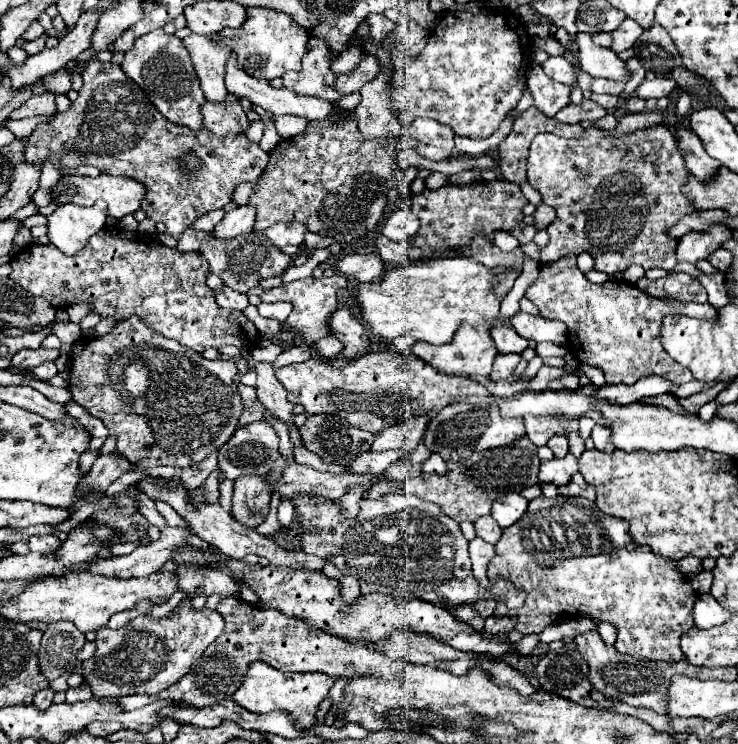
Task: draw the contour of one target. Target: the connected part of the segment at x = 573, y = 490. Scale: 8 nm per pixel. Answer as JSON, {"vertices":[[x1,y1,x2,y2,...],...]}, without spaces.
{"vertices":[[576,472,576,476,572,476,572,480,568,484,558,488,558,494,562,494,562,496,582,496,582,498,588,498,588,500,596,500,594,486,588,484,578,472]]}

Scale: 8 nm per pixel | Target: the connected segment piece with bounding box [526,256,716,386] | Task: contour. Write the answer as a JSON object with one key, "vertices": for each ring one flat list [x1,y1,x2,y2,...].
{"vertices":[[564,256,554,264,542,264,540,276,526,290,526,298,534,302,540,316,550,320,562,320,568,326,568,350,580,364,590,364,604,370,608,384,636,384,646,376,660,376,674,384,694,379,688,369,664,352,660,340,660,326,668,314,688,314,694,318,716,316,716,310,706,304,662,300,654,298,624,280,608,280,604,284,592,284,576,266,576,256]]}

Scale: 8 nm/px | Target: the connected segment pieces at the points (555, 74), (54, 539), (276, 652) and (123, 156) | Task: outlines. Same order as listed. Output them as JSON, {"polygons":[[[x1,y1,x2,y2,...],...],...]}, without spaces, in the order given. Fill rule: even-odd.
{"polygons":[[[550,56,544,64,542,70,546,72,548,78,562,82,566,86,574,84,574,72,572,72,572,64,564,58,564,56]],[[46,534,46,536,32,536,30,538,30,542,28,542,28,546,30,546,30,550,32,552,38,552,38,554,44,554,44,556,48,556,48,554,56,554,56,550,60,548,60,538,58,536,54,536,54,534]],[[224,598,220,600,216,612,226,622,224,632,214,640,212,646,206,648,200,660,192,664,186,676,182,676,176,684,166,688,164,692,156,696,122,696,122,698,100,698,100,700,112,700,114,704,120,704,124,712,132,712,136,708,142,708,154,700,172,700,182,704,192,704,196,708,206,708,216,702,228,700,240,682,244,680,244,674,248,666,256,660,266,662,268,666,282,670,282,672,322,672,328,676,354,676,354,674,376,674,380,678,394,678,402,668,402,660,390,660,384,654,376,650,368,650,362,642,346,642,340,636,332,636,324,630,318,630,310,626,304,620,288,618,272,608,258,608,238,598]],[[90,58,86,62,82,78,84,86,78,90,78,98,70,104,70,108,56,114,52,122,38,126,26,140,26,160,42,164,44,158,50,158,56,168,78,168,88,164,112,176,130,176,134,180,140,180,146,186,142,210,152,222,164,222,168,236,180,238,180,234,198,216,210,210,220,210,230,202,232,190,238,184,256,182,268,164,268,154,256,142,250,142,244,134,218,138,212,136,212,132,208,132,206,128,200,128,202,132,192,132,190,128,180,128,178,124,164,120,164,116,160,116,160,112,156,112,156,108,150,104,148,96,144,96,144,92,134,84,134,80,128,80,128,76,124,76,118,64],[184,152,200,154,200,164,204,164,204,168,200,168,196,176,184,176,184,172,180,172,180,156,184,156]]]}

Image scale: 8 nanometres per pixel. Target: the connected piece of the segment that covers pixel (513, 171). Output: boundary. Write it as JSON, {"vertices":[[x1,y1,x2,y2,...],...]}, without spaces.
{"vertices":[[538,108,524,110,510,132,498,146,498,170,504,180,514,184,526,182,526,160,530,142,540,132,554,132,562,138,576,138,584,136,584,128,580,124,560,124,556,118,544,116]]}

